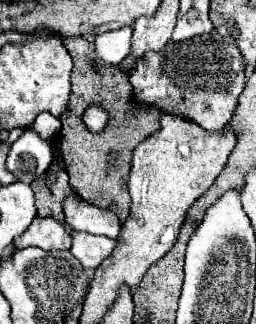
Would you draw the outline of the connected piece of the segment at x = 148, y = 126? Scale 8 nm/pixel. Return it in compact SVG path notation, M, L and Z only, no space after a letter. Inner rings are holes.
M67 37L63 39L65 49L73 57L73 73L71 73L71 97L65 113L59 117L63 127L59 135L61 155L69 185L77 191L77 195L85 201L91 201L103 209L109 209L119 215L121 221L129 215L131 197L127 191L127 179L131 169L133 149L149 135L159 129L159 111L133 111L129 107L129 81L127 73L121 65L107 65L95 53L95 43L91 37ZM91 105L103 105L109 111L109 125L101 133L91 133L81 121L83 111Z

